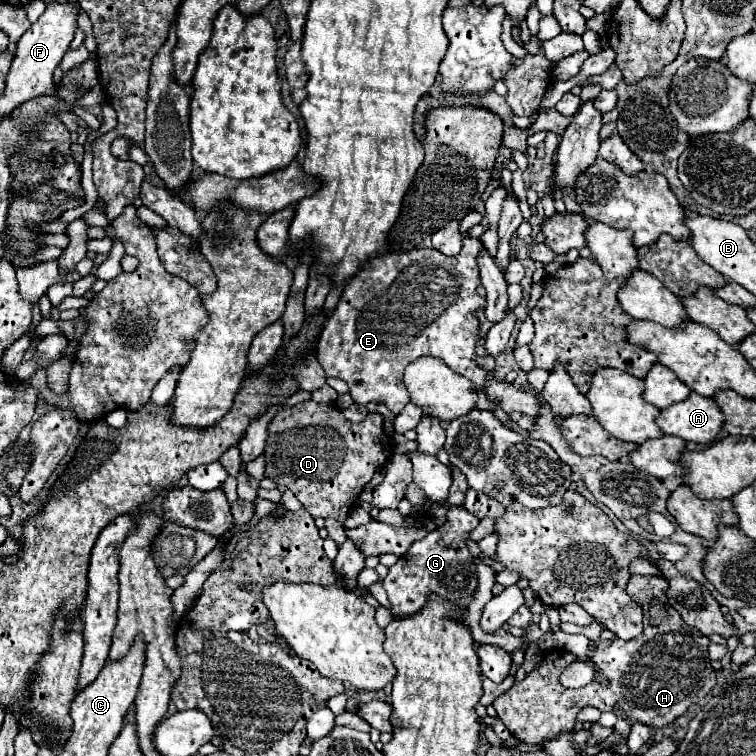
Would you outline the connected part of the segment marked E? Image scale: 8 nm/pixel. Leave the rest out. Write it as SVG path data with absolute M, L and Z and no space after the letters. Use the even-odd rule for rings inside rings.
M466 236L462 240L462 250L458 256L448 258L434 248L414 248L408 252L388 252L370 260L370 264L366 264L362 272L346 284L336 310L324 322L322 332L316 340L316 358L326 376L344 380L356 404L366 406L368 402L378 402L394 414L400 414L410 402L408 392L402 386L402 376L406 364L420 356L434 356L444 360L448 368L466 376L478 388L482 388L486 372L474 364L474 346L480 332L480 322L472 316L476 308L484 306L484 298L476 292L476 286L480 282L476 254L480 250L482 242Z

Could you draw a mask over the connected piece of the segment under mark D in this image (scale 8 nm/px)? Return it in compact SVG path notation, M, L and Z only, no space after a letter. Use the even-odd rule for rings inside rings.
M314 400L280 408L270 424L264 476L278 486L290 488L314 518L334 518L344 526L362 486L392 456L392 440L384 434L382 422L382 414L372 412L362 424L352 424L340 416L336 404L318 404Z

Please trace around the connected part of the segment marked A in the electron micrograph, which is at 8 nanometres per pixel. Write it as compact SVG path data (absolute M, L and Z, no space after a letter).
M692 392L686 400L660 410L660 416L656 418L656 424L664 434L696 444L712 442L720 432L722 422L724 416L716 402L696 392Z

